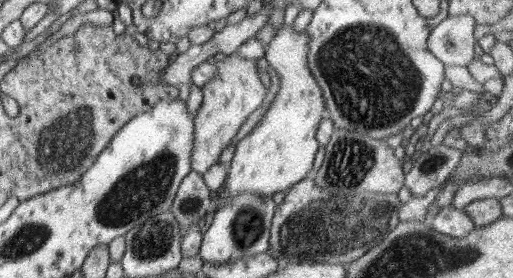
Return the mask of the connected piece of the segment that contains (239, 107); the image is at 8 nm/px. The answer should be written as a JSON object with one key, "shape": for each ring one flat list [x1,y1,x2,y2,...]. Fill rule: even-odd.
{"shape":[[235,52,226,59,214,60,216,74,204,86,203,101,198,112,193,116,194,144,191,150,191,170,203,175,211,166,220,160,222,152,231,144,232,138,238,134,240,126,246,119,262,107,266,98,266,88,262,85,262,75,256,71,256,62,240,57]]}

